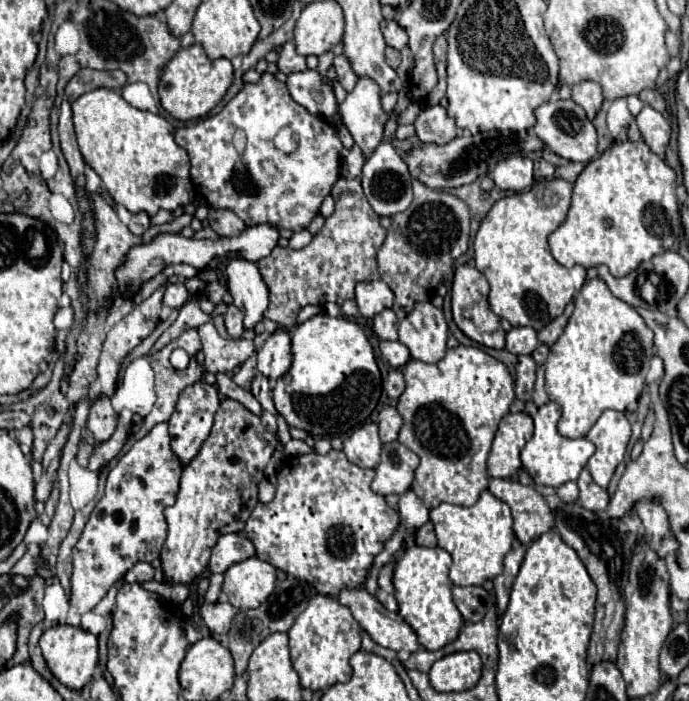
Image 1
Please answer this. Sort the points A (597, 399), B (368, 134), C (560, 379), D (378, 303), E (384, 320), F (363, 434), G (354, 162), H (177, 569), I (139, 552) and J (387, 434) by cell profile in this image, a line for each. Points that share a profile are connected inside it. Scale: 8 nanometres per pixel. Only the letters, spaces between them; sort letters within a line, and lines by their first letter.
A C
B
D
E
F
G
H
I
J

